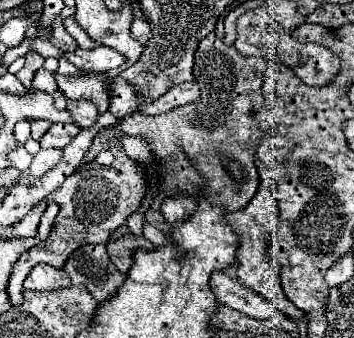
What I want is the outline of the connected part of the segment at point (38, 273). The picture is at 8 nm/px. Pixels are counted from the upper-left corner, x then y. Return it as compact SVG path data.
M48 264L34 266L28 278L24 280L24 288L32 291L51 291L56 288L69 287L71 281L64 270L56 270Z

